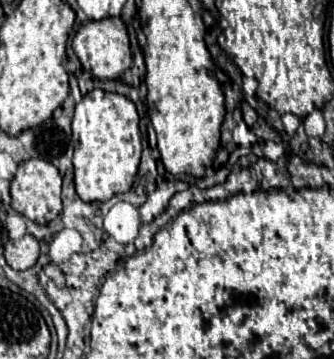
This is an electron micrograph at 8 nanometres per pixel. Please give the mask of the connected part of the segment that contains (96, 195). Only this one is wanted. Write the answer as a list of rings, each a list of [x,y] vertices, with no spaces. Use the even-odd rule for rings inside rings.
[[[94,89],[76,105],[74,121],[72,121],[72,143],[74,143],[74,185],[76,193],[82,201],[108,201],[116,193],[126,193],[132,187],[140,165],[140,127],[136,105],[120,93],[108,93],[102,89]]]

